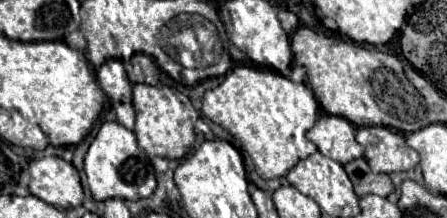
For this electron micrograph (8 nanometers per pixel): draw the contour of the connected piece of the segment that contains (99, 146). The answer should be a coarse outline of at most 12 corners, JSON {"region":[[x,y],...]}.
{"region":[[101,125],[85,155],[95,201],[137,201],[157,187],[135,133]]}

